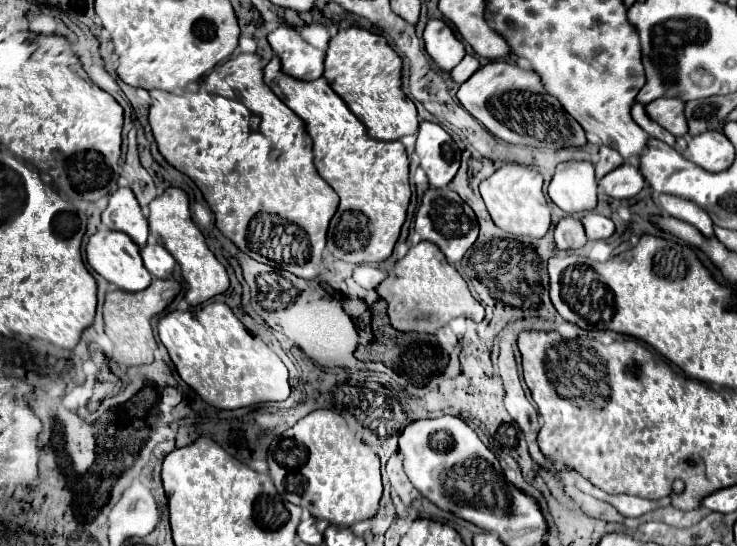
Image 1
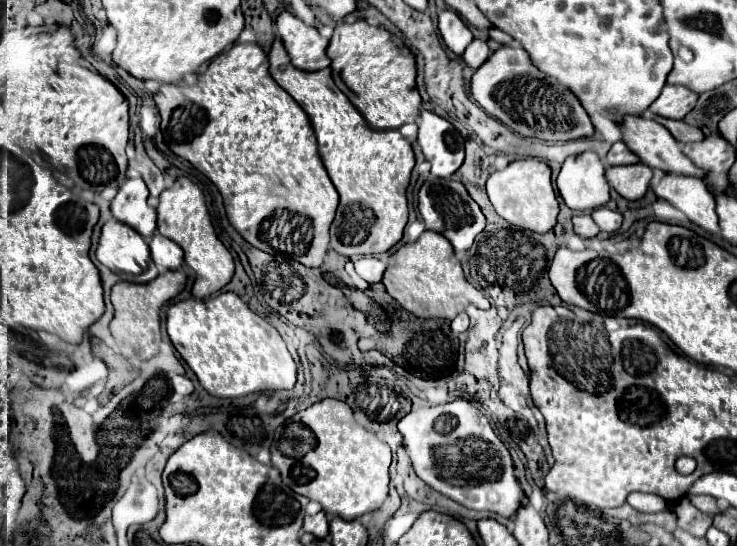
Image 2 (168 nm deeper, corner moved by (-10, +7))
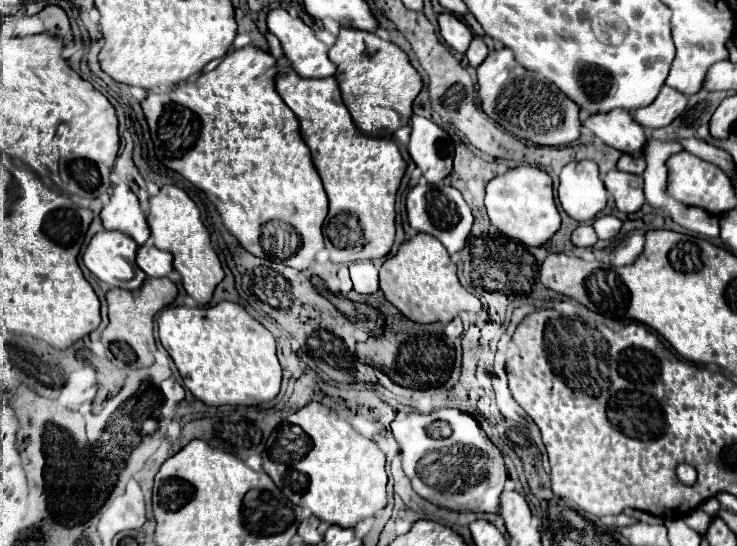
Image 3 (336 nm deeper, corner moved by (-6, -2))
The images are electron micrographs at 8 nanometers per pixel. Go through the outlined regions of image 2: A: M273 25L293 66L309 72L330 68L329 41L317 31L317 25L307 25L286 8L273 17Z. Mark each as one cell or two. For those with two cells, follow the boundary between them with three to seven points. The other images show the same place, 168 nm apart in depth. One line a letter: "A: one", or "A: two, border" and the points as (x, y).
A: one

